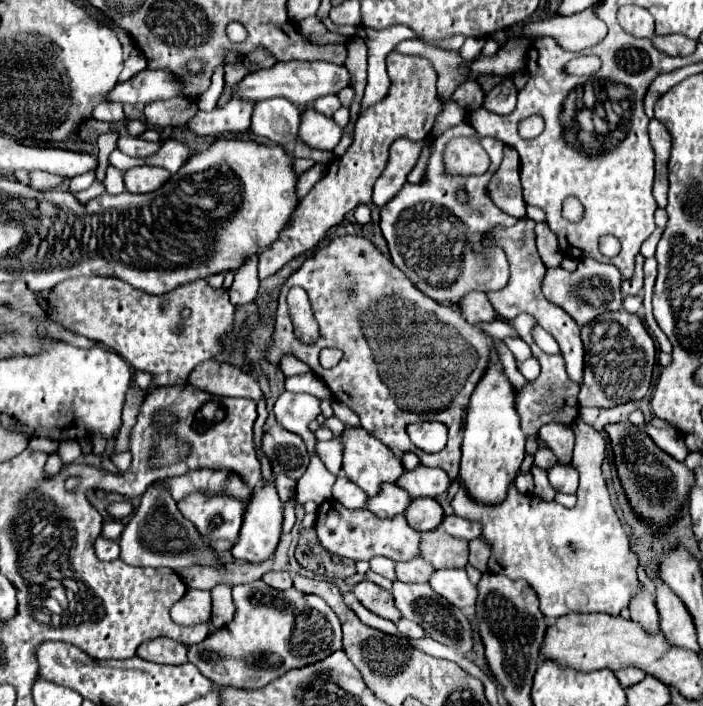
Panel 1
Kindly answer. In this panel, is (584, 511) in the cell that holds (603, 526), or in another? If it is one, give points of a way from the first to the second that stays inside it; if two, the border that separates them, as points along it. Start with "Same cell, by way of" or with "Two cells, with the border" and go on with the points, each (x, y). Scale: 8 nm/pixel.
Same cell, by way of (596, 521)

